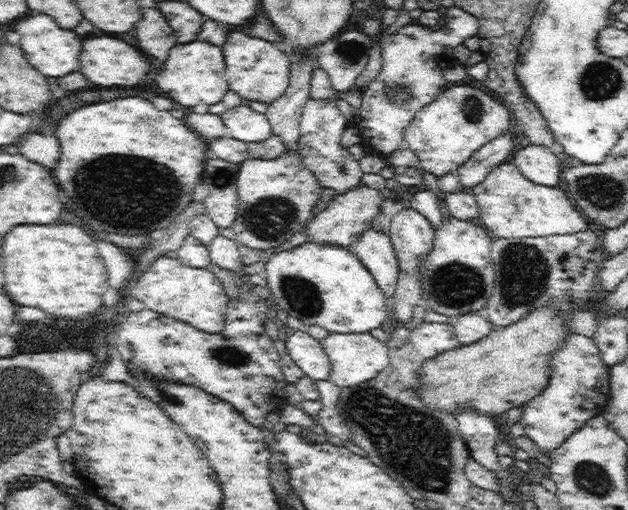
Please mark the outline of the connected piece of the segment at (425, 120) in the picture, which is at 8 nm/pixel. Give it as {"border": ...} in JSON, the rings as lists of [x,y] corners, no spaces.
{"border":[[[455,83],[415,114],[404,129],[405,147],[419,156],[426,172],[440,178],[446,173],[455,173],[479,148],[502,136],[508,131],[509,123],[511,112],[499,99],[479,86]]]}

